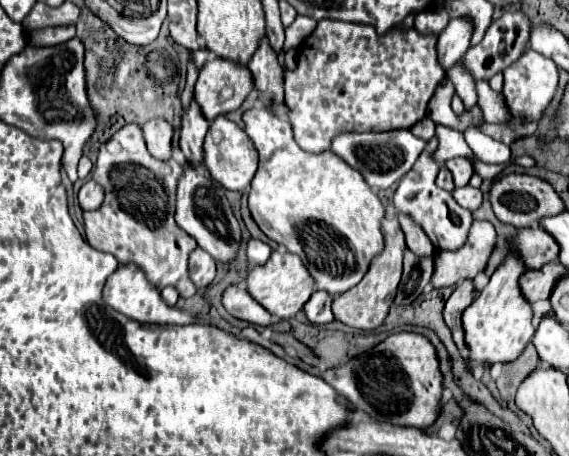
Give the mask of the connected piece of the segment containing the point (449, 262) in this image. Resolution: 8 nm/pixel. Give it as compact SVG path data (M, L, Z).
M473 221L469 237L463 243L463 247L459 247L457 251L439 251L433 257L435 269L433 269L433 277L431 277L431 287L441 289L441 287L457 285L463 279L473 279L477 273L481 273L485 269L485 263L487 263L493 247L495 247L495 229L493 229L493 225L487 223L487 221Z

